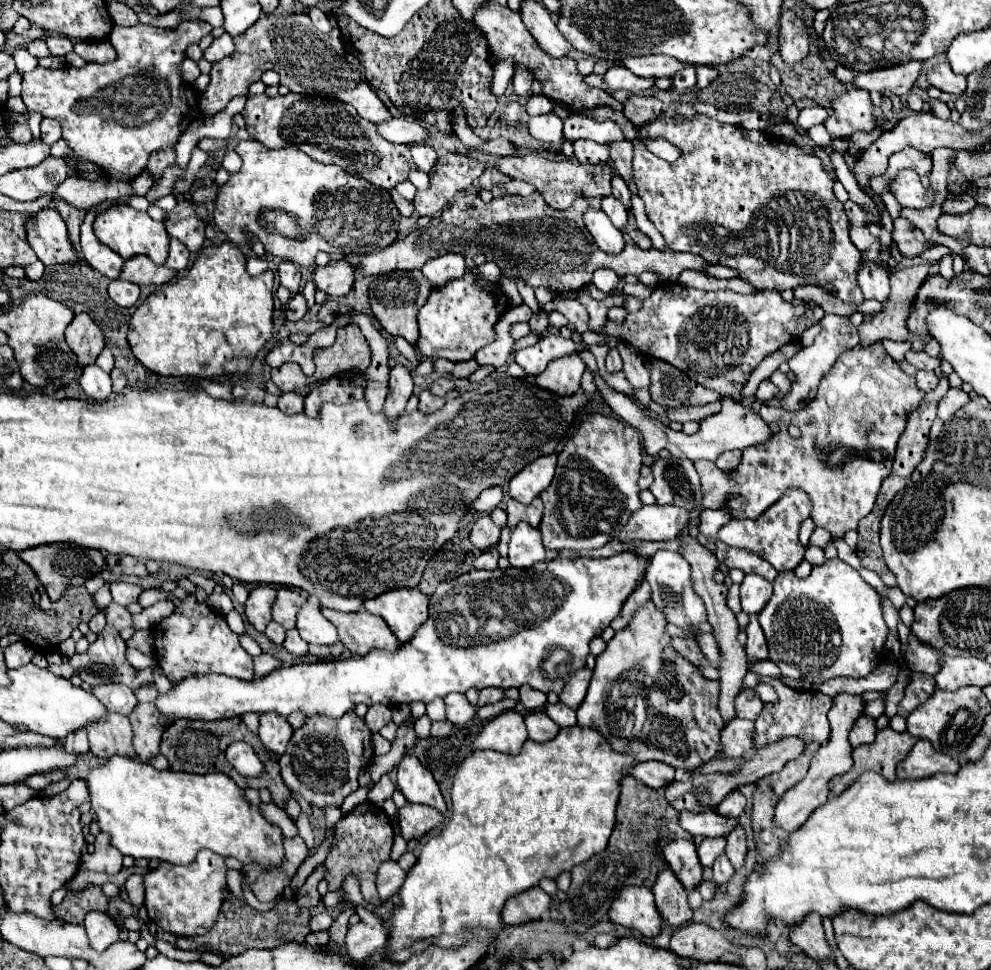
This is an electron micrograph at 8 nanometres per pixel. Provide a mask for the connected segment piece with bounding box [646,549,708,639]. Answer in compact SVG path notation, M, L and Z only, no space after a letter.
M660 549L660 551L656 551L650 557L650 565L646 569L646 579L648 579L650 587L652 587L652 603L660 611L664 611L666 621L678 625L684 631L684 637L698 639L700 637L698 625L702 621L708 621L708 619L706 619L704 601L700 601L700 597L696 595L696 591L692 587L690 573L692 573L692 567L690 567L690 563L680 553Z

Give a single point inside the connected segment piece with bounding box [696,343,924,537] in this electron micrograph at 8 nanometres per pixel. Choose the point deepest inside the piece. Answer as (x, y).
(861, 407)

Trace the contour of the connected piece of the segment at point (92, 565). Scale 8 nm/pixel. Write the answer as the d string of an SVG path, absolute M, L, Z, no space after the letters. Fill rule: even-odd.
M70 543L40 545L40 547L34 547L34 549L28 549L28 551L20 553L20 557L36 571L38 579L46 587L46 593L48 593L50 601L58 601L62 597L62 593L70 585L76 585L76 587L84 585L86 579L90 579L94 575L102 575L104 569L106 569L106 559L104 559L104 555L100 551L78 547L78 545L70 545Z

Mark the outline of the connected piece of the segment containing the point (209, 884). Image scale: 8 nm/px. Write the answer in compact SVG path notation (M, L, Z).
M202 849L188 865L162 863L158 869L150 869L144 875L146 885L146 909L148 917L168 933L178 937L206 935L218 921L224 891L226 891L226 863L222 855Z

